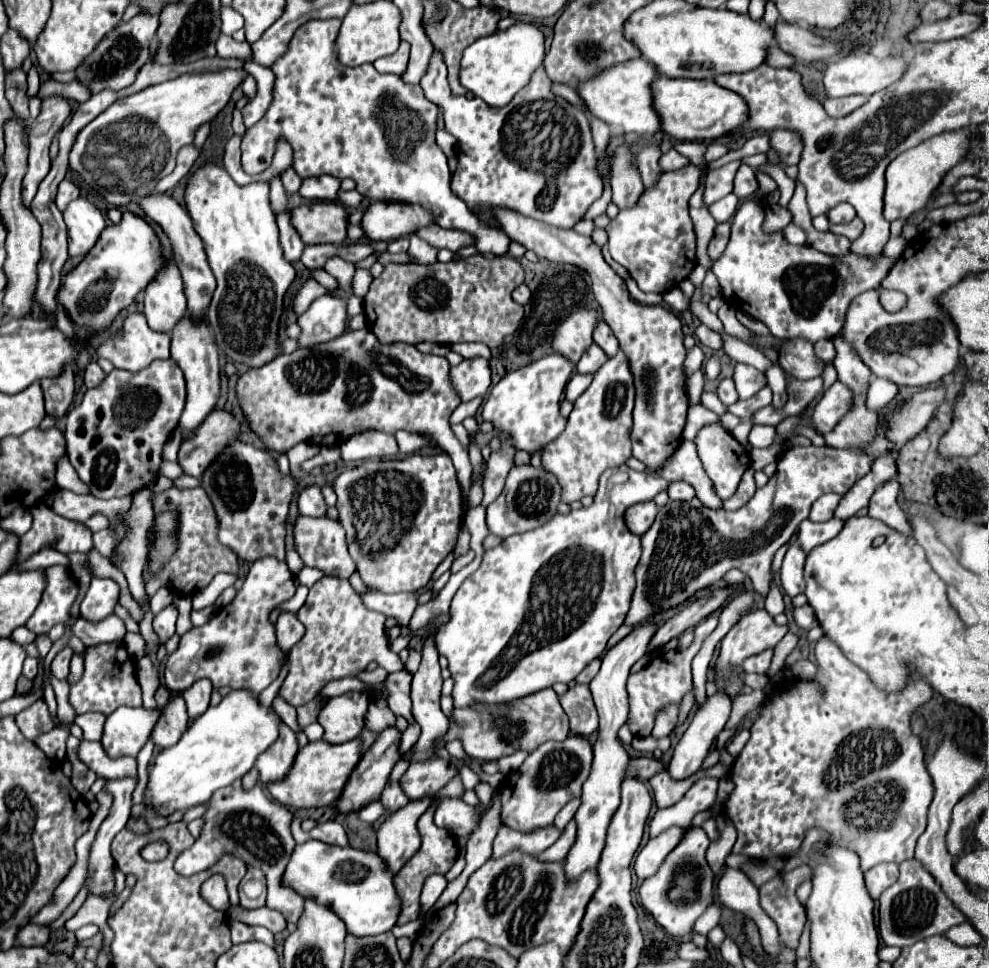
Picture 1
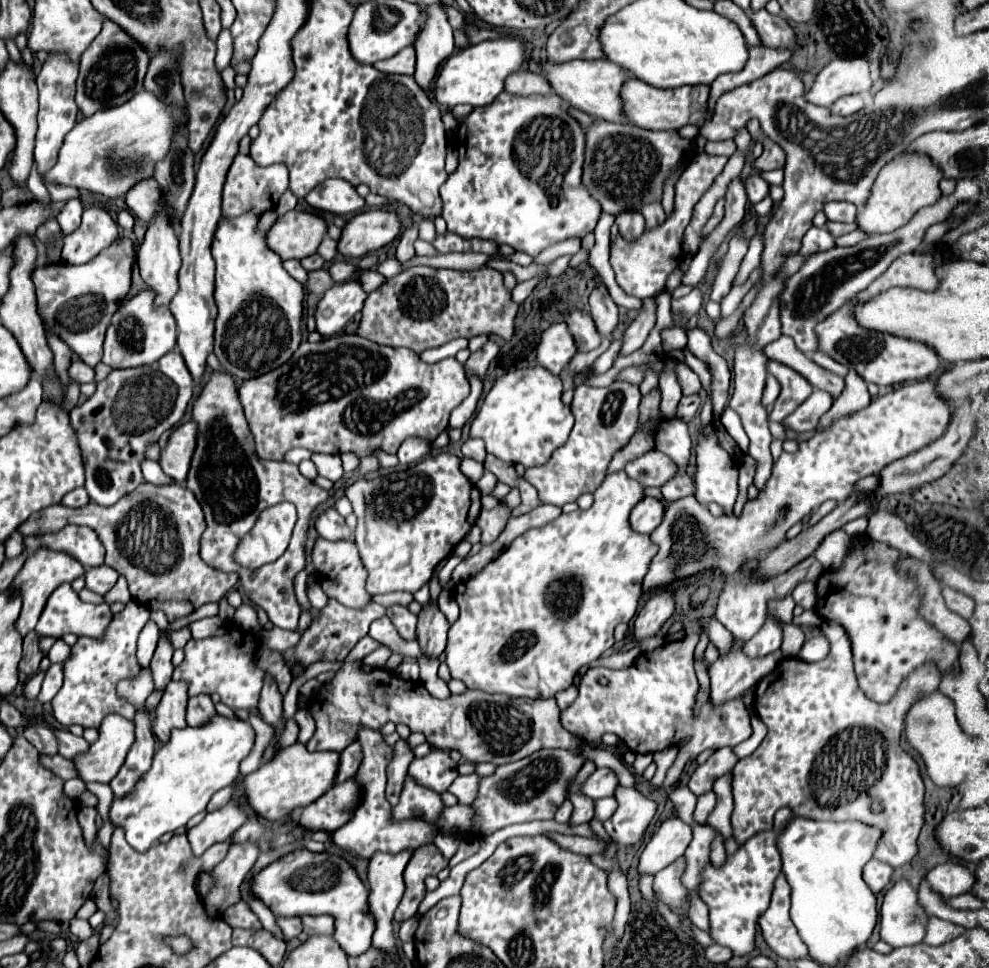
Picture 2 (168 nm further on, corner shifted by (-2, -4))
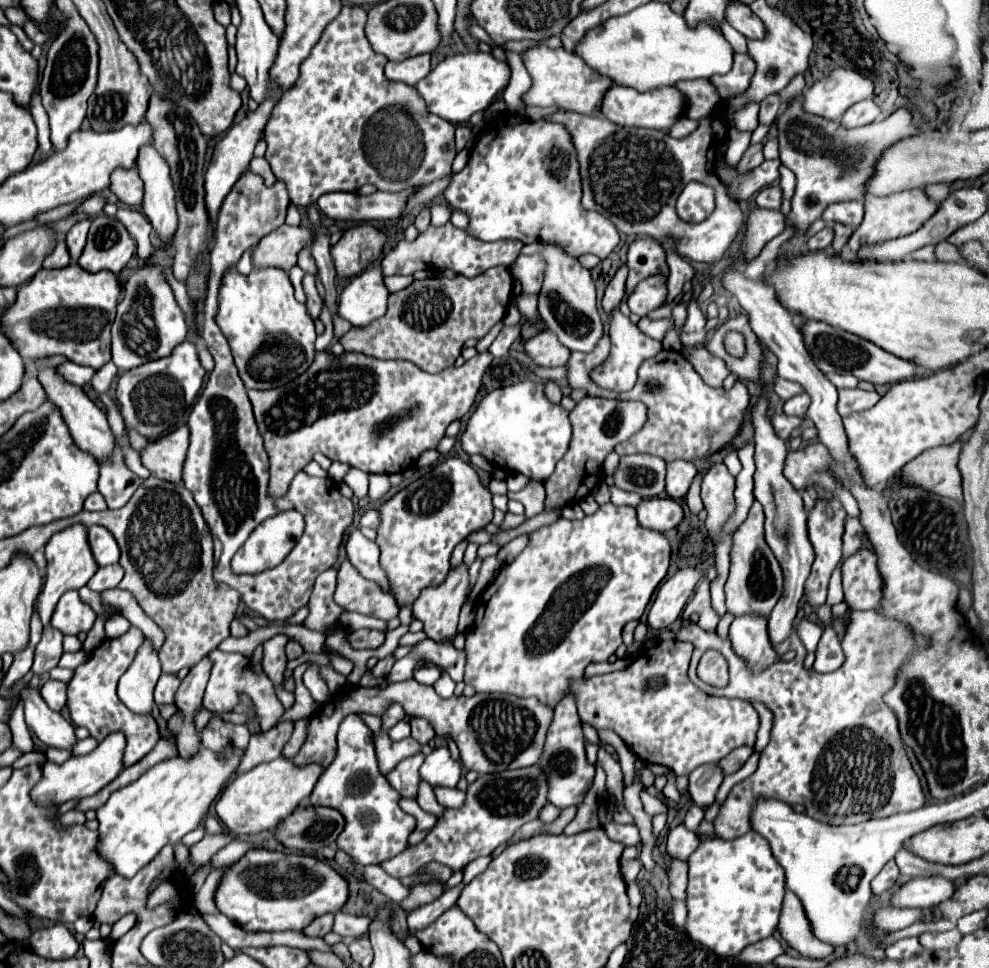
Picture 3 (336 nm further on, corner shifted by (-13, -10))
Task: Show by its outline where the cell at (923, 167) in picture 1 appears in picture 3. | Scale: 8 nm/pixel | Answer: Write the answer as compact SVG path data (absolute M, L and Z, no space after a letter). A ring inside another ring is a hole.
M921 188L895 192L895 194L889 194L889 196L883 196L883 198L865 196L865 218L855 228L855 232L849 238L847 246L849 246L849 250L853 254L857 254L859 248L865 246L865 244L877 244L877 242L885 242L885 240L907 236L907 234L915 232L917 228L921 228L935 214L935 210L937 210L937 206L925 196L925 192Z

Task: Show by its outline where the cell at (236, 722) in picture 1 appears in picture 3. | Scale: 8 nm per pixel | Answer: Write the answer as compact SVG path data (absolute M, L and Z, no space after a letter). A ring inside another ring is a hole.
M201 748L191 760L183 760L181 756L165 760L147 770L133 784L113 792L113 796L97 808L97 854L113 866L115 874L133 878L163 846L181 842L187 832L199 826L201 816L207 814L209 806L237 770L241 756L243 750L227 748L225 760L219 760L211 750Z

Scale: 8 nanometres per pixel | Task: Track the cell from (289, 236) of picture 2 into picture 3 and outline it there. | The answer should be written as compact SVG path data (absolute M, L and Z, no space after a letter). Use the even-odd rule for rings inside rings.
M287 226L269 232L253 248L251 260L253 268L281 268L291 270L297 264L297 252L305 246L311 246L313 232L303 226Z

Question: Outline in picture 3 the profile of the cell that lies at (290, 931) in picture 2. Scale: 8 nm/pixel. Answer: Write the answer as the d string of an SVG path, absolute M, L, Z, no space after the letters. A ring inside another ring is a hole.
M325 914L325 916L319 916L317 920L313 920L303 932L307 936L325 936L327 932L331 932L333 928L333 914Z

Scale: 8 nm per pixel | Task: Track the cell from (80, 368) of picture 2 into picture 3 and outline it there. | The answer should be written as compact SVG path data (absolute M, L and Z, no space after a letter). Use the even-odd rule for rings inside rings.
M69 360L63 362L63 364L59 364L55 370L57 370L57 374L59 374L65 382L75 384L75 386L83 386L83 384L89 382L89 380L93 378L93 374L95 374L93 368L81 366L81 364L73 364L73 362L69 362Z

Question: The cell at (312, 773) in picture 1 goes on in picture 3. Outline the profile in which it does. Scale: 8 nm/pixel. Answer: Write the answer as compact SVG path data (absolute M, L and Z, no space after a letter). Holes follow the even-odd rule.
M285 758L259 764L249 772L235 776L225 786L225 790L221 790L221 796L213 804L215 814L227 824L231 834L257 834L263 830L273 830L279 820L287 818L305 798L311 796L311 790L321 772L323 768L319 764L295 766Z

